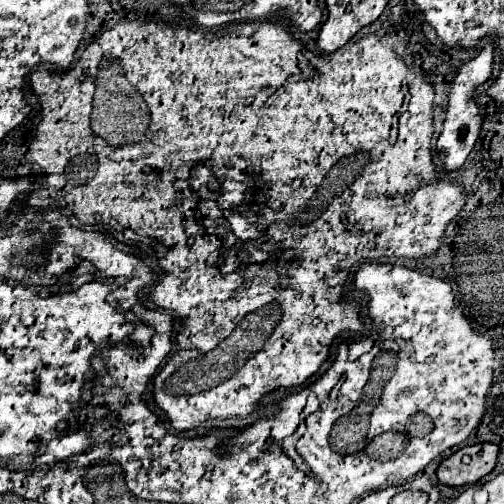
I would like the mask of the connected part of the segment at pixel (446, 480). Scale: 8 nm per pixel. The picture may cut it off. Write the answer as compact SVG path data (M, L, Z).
M494 444L464 446L440 462L436 474L444 486L474 484L496 466L498 448Z

